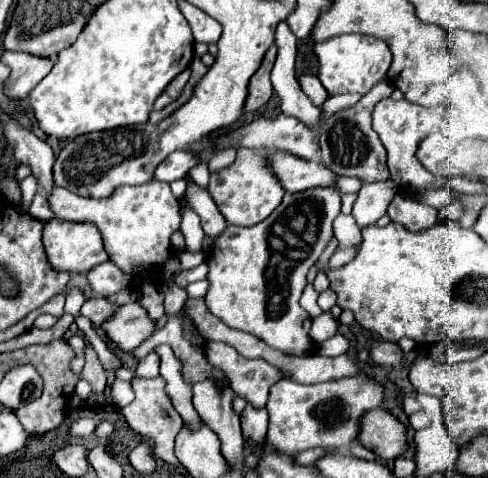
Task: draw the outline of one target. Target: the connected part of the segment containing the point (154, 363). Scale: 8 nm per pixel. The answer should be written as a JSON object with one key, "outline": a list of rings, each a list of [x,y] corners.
{"outline":[[[150,352],[146,358],[142,358],[138,362],[138,368],[136,368],[136,376],[138,378],[156,378],[160,372],[158,372],[158,366],[160,366],[160,358],[156,352]]]}

